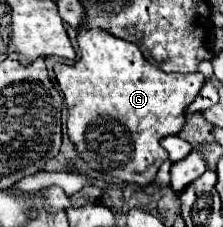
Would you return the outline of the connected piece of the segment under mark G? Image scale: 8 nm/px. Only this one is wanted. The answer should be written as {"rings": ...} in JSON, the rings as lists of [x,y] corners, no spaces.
{"rings":[[[82,29],[78,33],[78,47],[80,59],[76,63],[54,65],[54,75],[68,107],[68,137],[74,143],[76,153],[88,163],[90,169],[102,175],[110,175],[116,181],[126,181],[136,187],[152,185],[158,167],[168,159],[166,149],[160,145],[160,139],[182,131],[186,123],[186,107],[196,99],[200,87],[204,85],[204,75],[164,73],[144,59],[138,45],[118,39],[106,31]]]}

